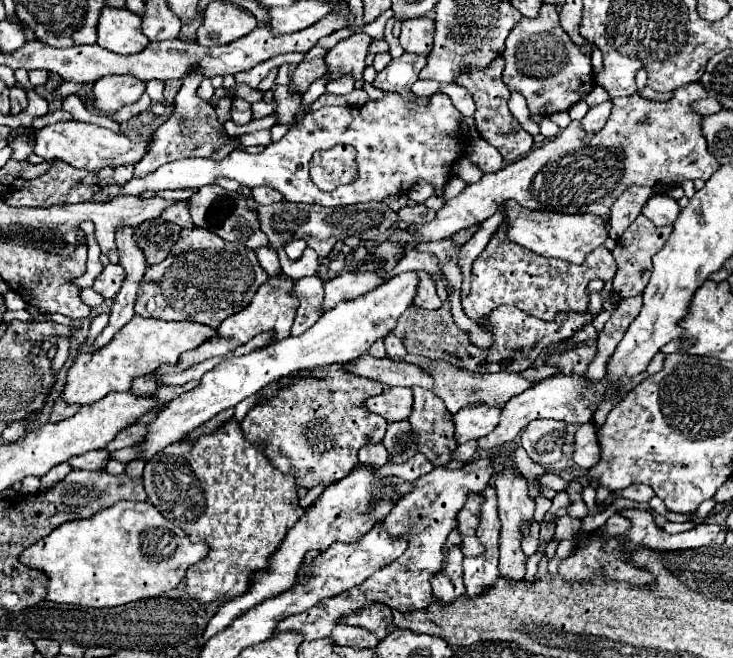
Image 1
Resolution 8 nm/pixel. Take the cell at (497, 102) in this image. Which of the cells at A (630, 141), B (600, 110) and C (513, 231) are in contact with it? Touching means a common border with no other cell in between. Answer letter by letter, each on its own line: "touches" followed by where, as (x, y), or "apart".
A: touches (520, 157)
B: apart
C: apart

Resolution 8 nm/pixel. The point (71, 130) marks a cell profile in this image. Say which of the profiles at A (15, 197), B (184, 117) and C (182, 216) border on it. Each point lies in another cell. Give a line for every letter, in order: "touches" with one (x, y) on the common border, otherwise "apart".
A: touches (74, 166)
B: touches (143, 154)
C: apart

